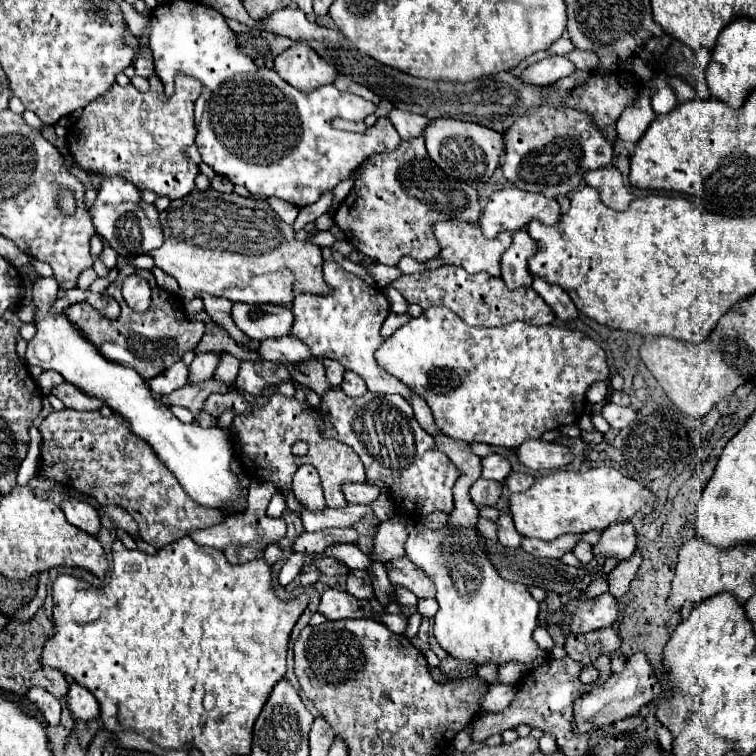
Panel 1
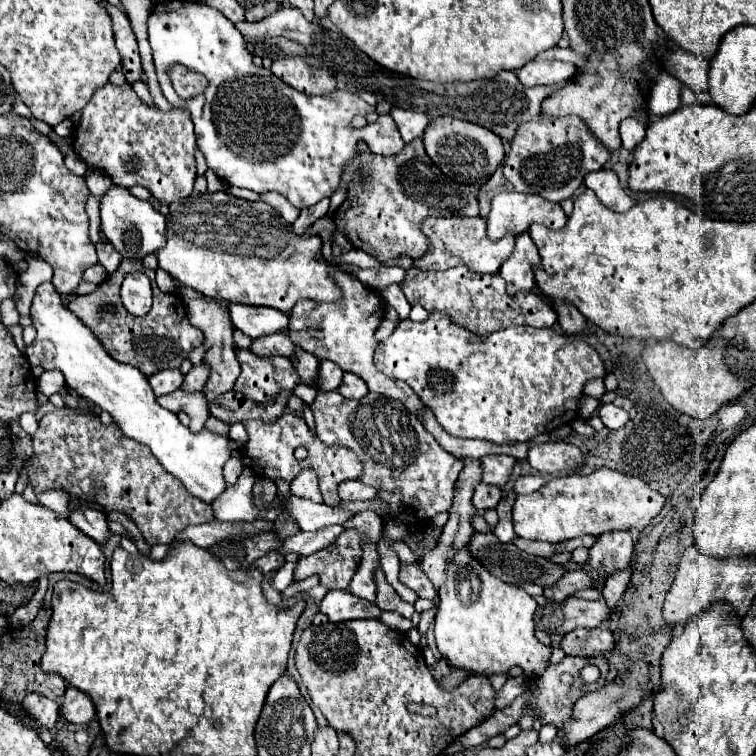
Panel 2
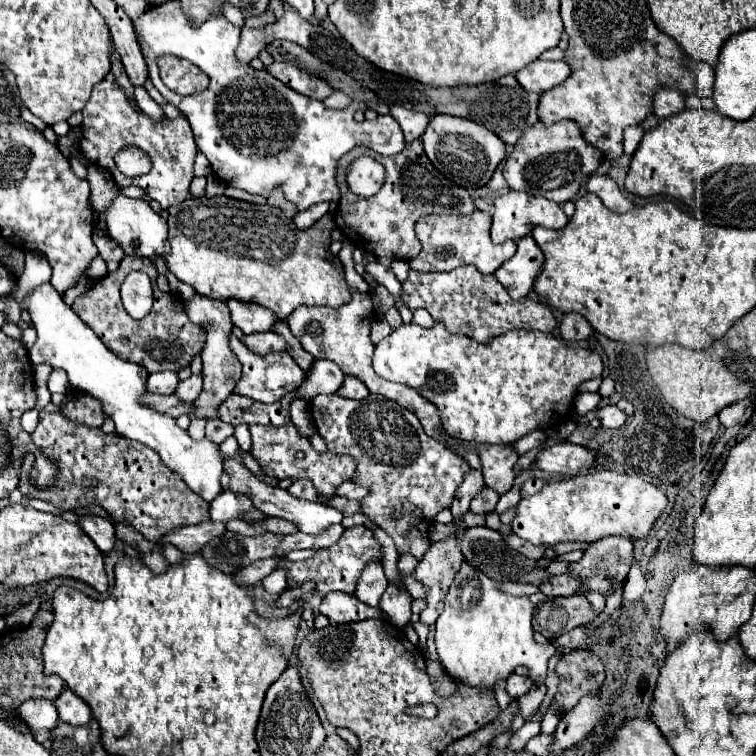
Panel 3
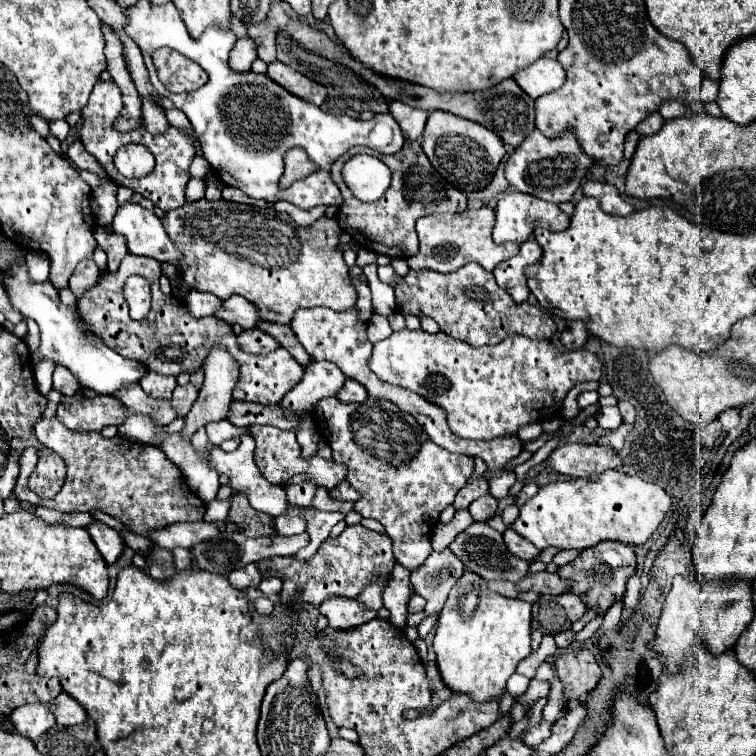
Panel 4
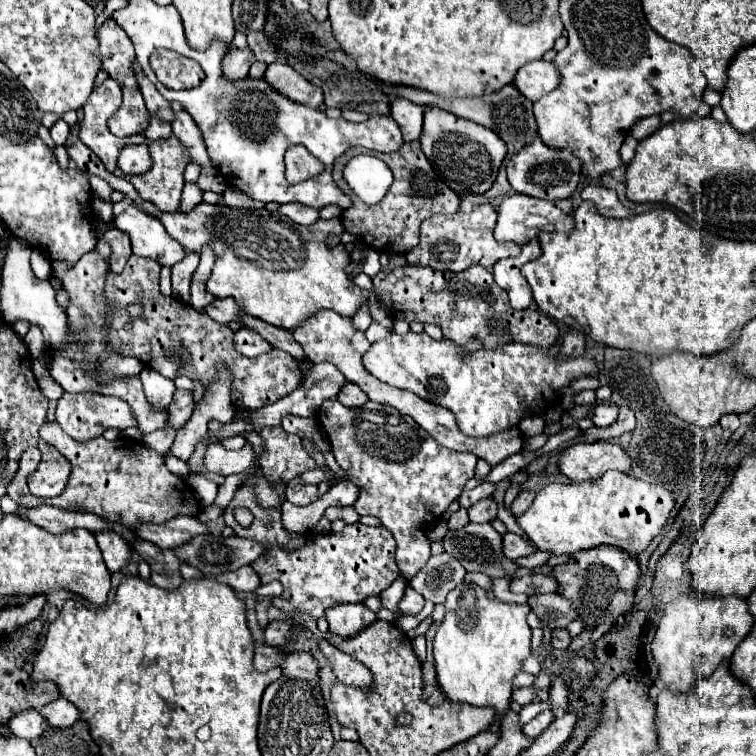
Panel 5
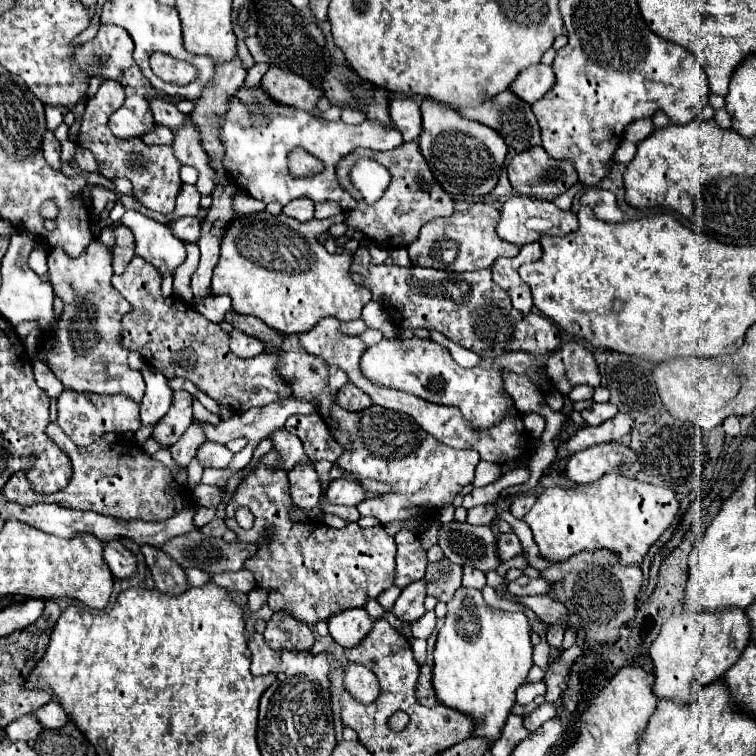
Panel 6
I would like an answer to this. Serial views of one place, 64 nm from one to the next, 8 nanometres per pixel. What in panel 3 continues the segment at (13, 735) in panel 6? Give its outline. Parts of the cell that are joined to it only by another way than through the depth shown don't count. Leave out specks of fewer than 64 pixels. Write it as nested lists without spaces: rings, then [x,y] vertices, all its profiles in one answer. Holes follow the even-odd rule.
[[[44,698],[26,700],[24,704],[20,704],[18,714],[30,726],[32,734],[36,734],[42,728],[52,730],[56,726],[56,722],[58,722],[58,712],[56,712],[54,702],[48,702]]]

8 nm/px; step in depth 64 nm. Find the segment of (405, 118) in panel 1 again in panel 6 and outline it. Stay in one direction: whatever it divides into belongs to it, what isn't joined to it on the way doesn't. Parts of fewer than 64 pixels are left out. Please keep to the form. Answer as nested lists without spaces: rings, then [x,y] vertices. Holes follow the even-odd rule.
[[[392,98],[390,100],[390,118],[394,126],[400,130],[404,142],[418,140],[422,132],[422,116],[420,104],[412,98]]]

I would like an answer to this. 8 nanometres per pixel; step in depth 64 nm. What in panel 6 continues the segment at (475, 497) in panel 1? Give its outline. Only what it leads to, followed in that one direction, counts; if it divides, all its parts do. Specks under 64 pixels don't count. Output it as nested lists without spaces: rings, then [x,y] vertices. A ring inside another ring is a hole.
[[[484,504],[484,506],[474,506],[468,510],[468,524],[482,526],[482,524],[492,524],[496,518],[496,506],[494,504]]]

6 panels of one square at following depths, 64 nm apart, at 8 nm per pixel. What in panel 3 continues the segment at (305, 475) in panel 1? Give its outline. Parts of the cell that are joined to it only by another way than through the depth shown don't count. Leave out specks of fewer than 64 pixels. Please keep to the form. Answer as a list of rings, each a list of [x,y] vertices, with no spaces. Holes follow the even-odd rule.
[[[298,478],[292,482],[292,486],[288,488],[288,492],[292,492],[292,496],[296,498],[302,498],[302,500],[316,500],[318,498],[318,492],[312,484],[310,478]]]

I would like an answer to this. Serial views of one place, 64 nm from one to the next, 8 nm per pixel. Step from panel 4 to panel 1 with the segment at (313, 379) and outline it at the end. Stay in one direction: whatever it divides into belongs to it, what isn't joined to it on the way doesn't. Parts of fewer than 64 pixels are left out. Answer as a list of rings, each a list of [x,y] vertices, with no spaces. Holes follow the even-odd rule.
[[[324,358],[322,360],[322,364],[324,364],[324,368],[326,368],[326,376],[328,376],[328,382],[336,388],[336,386],[340,386],[342,384],[342,380],[344,380],[344,366],[342,364],[338,364],[336,360],[330,360],[330,358]]]

